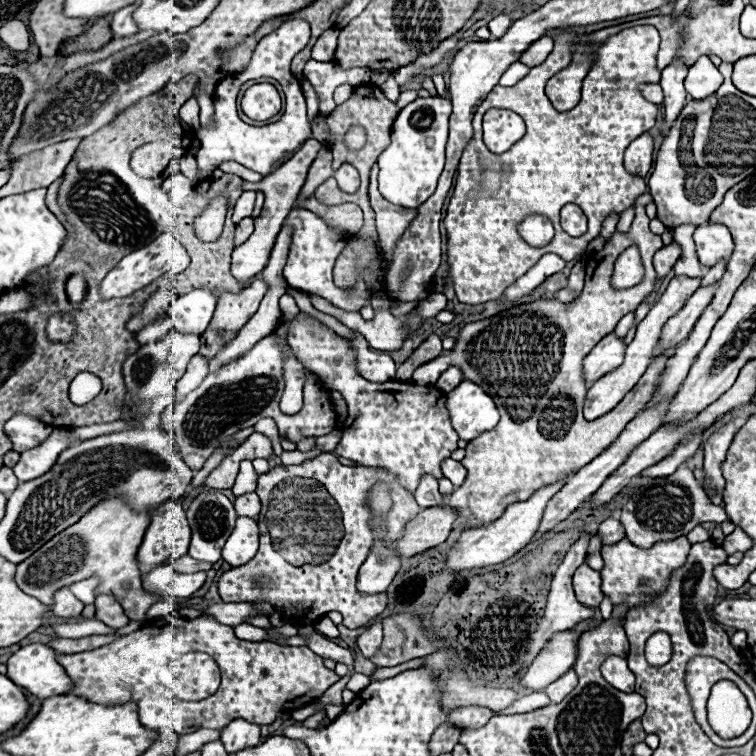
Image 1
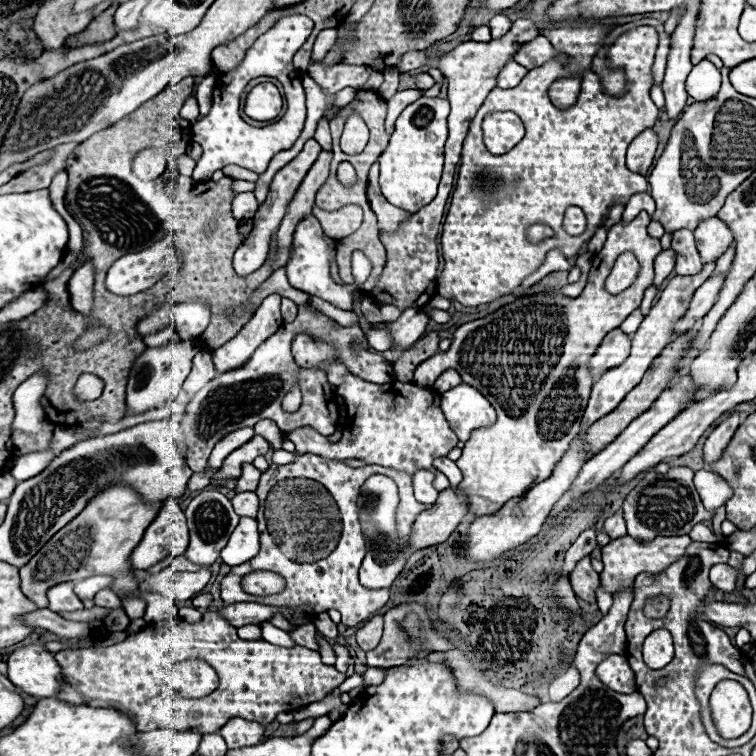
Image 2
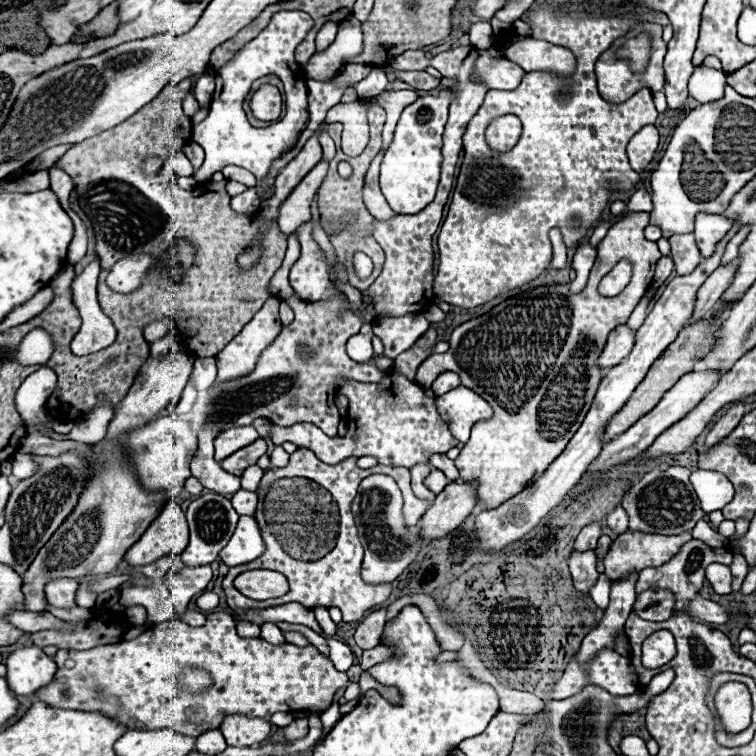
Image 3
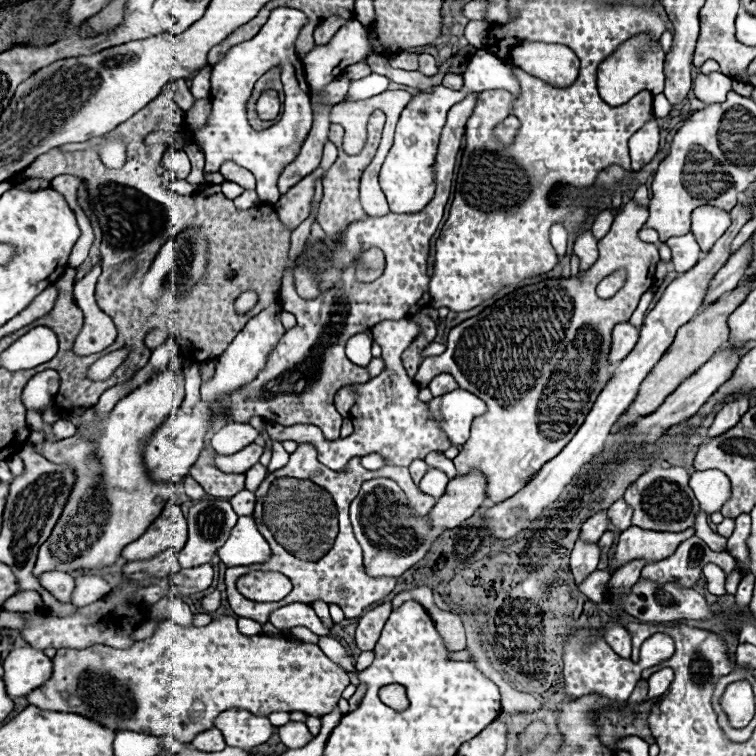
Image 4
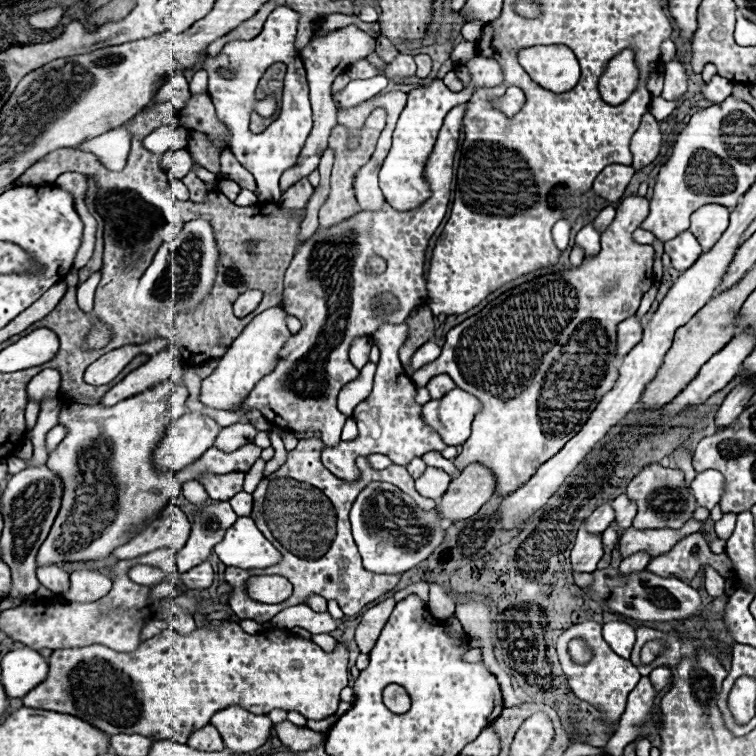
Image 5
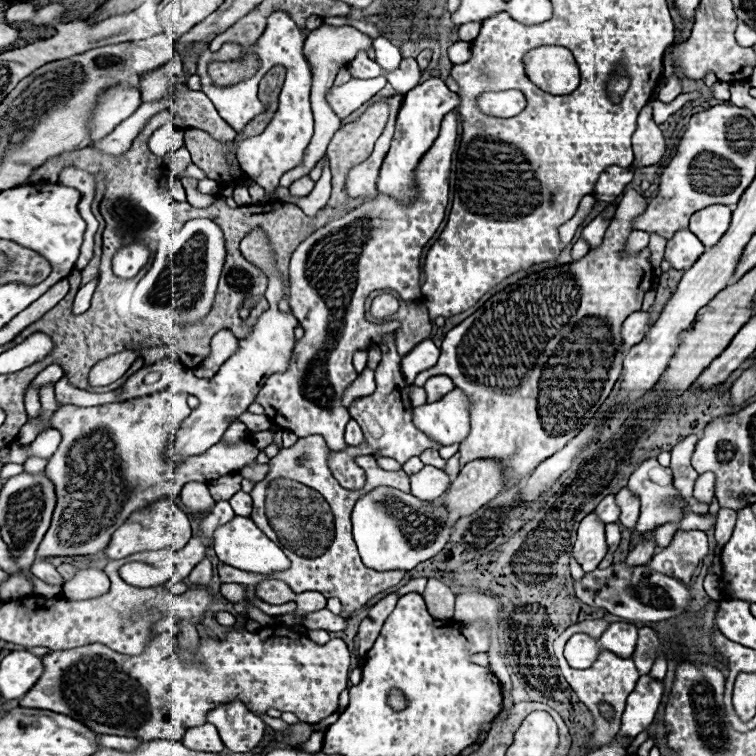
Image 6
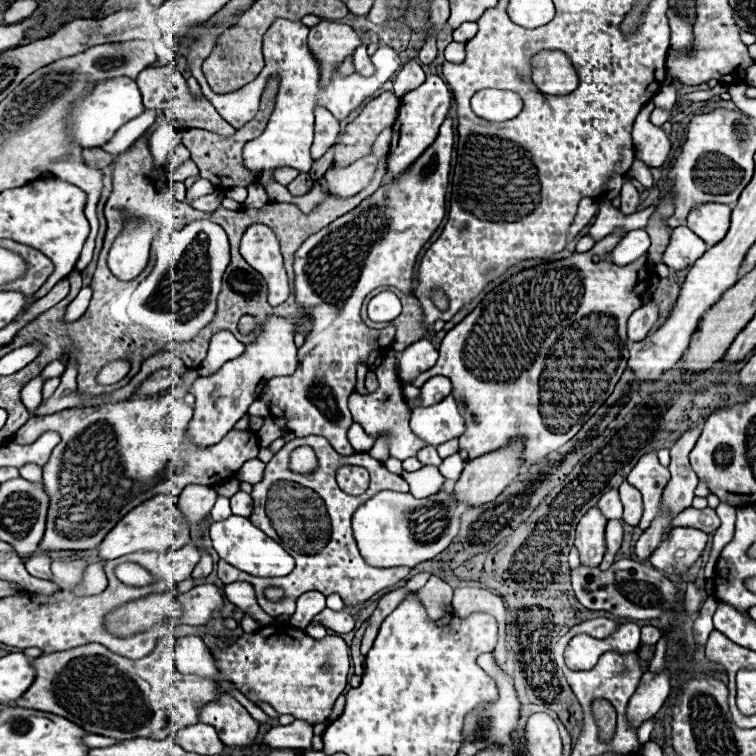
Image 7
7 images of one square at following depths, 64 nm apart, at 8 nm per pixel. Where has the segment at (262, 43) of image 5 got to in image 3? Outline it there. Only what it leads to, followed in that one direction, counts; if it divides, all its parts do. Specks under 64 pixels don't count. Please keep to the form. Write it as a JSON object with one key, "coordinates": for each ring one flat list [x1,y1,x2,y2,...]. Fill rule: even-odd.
{"coordinates":[[300,10,278,12,274,14,268,28,264,28,252,42,248,42,226,66,216,70,216,90,208,116,200,124,192,126,192,140,198,142,205,153,204,164,194,172,196,182,210,180,214,172,220,172,228,164,246,168,258,180,262,180,268,174,272,160,276,160,280,154,288,152,296,144,300,132,308,124,308,102,306,102,304,70,300,64,294,62,294,50,306,38,312,26,314,20,306,12],[268,74,274,74,282,80,286,95,286,113,282,120,269,127,254,128,246,120,242,102,256,76]]}

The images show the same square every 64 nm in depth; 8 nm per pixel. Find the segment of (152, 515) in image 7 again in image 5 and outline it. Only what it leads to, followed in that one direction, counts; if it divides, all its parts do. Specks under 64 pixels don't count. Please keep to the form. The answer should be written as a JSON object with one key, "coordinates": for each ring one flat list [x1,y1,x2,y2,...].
{"coordinates":[[168,504,160,516,152,520,142,532,138,532,130,542,118,546,114,550,114,556,118,560,128,560,154,552,158,548,173,548,178,551,186,544,190,531,191,523,186,514,176,504]]}

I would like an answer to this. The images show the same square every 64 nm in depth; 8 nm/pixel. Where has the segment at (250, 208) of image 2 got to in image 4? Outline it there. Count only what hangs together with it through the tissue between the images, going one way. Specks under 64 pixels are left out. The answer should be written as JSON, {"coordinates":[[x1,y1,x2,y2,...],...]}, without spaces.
{"coordinates":[[244,190,238,198,234,198,234,204,236,204,236,208,244,208,244,210,248,210,248,208,256,208,256,206,260,206,260,200,258,200,256,190]]}

